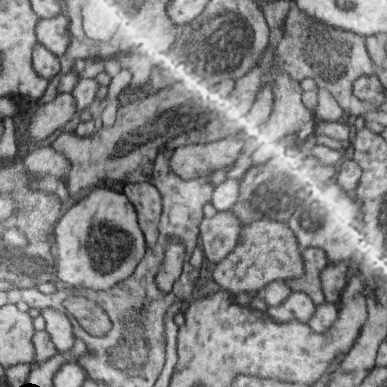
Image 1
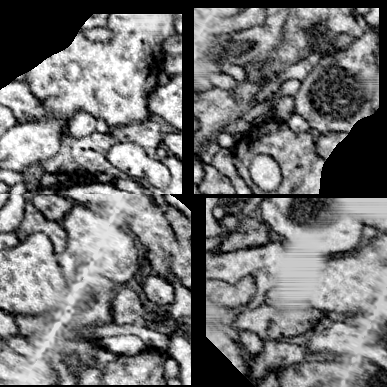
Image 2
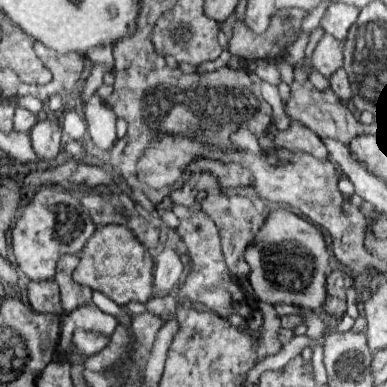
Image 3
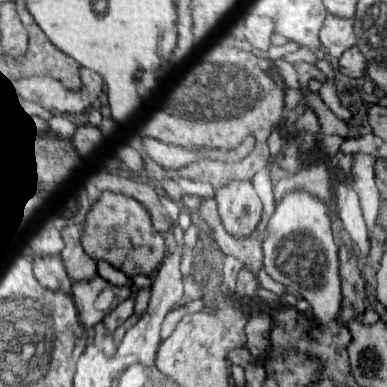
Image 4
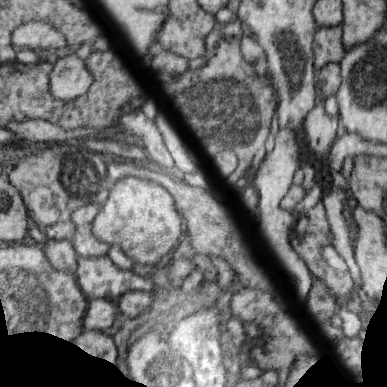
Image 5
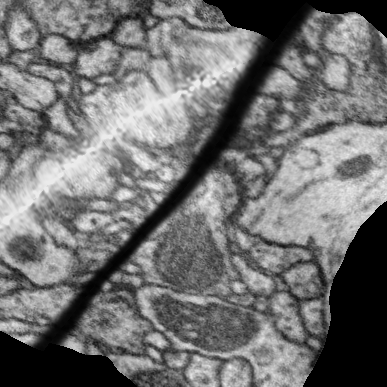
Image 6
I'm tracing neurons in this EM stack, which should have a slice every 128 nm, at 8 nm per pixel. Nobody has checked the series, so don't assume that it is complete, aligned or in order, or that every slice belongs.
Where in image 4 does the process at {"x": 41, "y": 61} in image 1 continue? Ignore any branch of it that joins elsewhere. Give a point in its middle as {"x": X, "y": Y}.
{"x": 352, "y": 65}

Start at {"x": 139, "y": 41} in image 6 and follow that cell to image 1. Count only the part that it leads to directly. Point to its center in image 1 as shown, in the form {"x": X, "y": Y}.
{"x": 333, "y": 277}

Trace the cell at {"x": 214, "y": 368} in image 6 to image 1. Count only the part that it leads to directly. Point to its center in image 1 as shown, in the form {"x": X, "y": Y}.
{"x": 52, "y": 34}

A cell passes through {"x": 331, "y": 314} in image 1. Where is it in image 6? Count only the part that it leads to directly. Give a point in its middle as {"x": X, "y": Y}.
{"x": 61, "y": 77}

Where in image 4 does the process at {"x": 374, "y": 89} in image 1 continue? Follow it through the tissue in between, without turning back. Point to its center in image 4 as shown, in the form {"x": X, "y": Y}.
{"x": 44, "y": 59}

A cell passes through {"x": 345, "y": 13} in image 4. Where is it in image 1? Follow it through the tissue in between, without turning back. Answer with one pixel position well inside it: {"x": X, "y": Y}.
{"x": 44, "y": 2}

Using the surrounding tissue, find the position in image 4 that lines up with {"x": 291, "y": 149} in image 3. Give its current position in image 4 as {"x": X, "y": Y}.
{"x": 294, "y": 118}

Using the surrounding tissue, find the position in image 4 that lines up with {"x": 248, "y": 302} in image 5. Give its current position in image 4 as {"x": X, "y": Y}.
{"x": 232, "y": 320}

